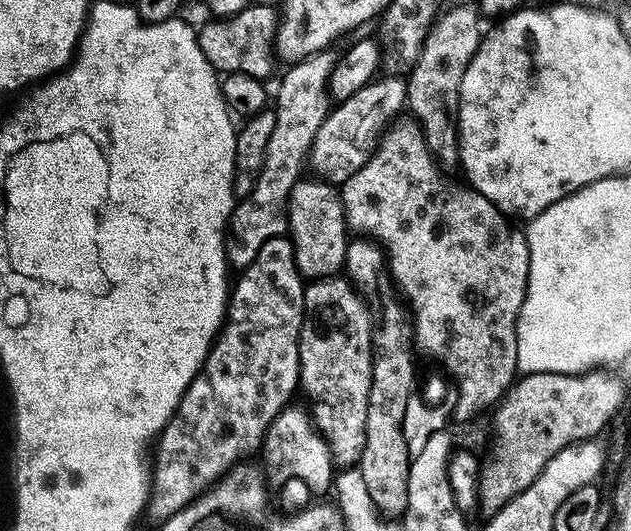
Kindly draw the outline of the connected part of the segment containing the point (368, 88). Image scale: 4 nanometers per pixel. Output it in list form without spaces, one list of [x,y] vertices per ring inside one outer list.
[[[398,77],[385,78],[365,83],[359,91],[352,93],[352,97],[337,104],[320,125],[320,133],[316,133],[312,141],[308,167],[323,183],[346,183],[352,173],[359,171],[369,161],[382,132],[399,114],[397,111],[406,107],[406,83]]]

